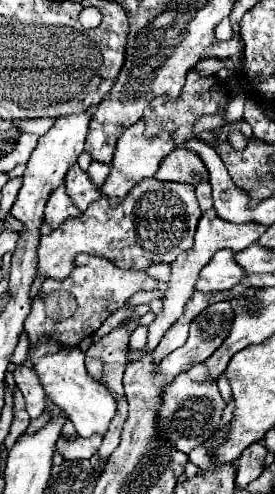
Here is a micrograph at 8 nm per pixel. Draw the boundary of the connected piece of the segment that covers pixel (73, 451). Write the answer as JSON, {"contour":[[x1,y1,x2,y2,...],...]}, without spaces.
{"contour":[[101,436,91,438,75,438,75,440,63,440,57,442,57,452,61,452,67,460,79,460,79,458,91,458,91,454,101,446]]}

